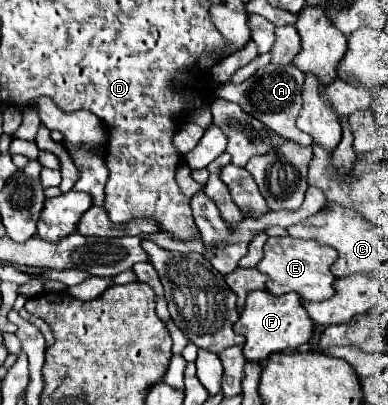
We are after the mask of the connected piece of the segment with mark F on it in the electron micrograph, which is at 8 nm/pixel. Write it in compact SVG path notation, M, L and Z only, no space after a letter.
M262 290L262 292L250 292L246 296L246 304L238 322L234 324L234 332L246 338L246 344L242 350L244 358L250 362L262 362L272 352L290 352L306 344L312 336L312 326L314 322L304 310L302 300L296 298L296 294L272 296L270 292Z

